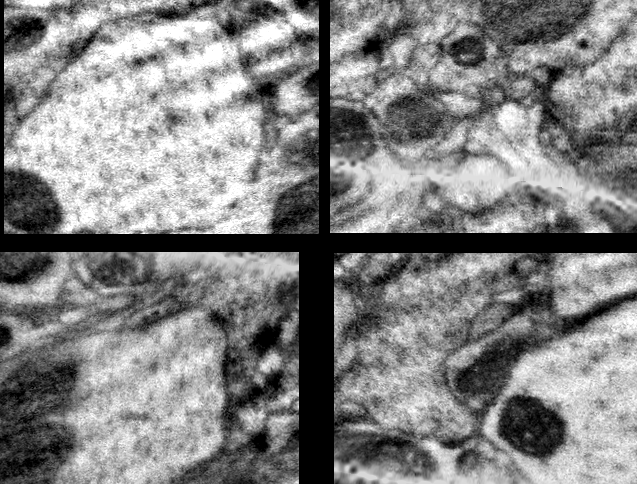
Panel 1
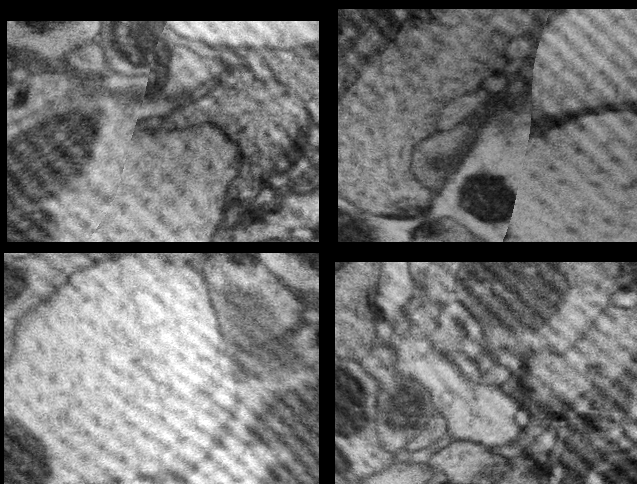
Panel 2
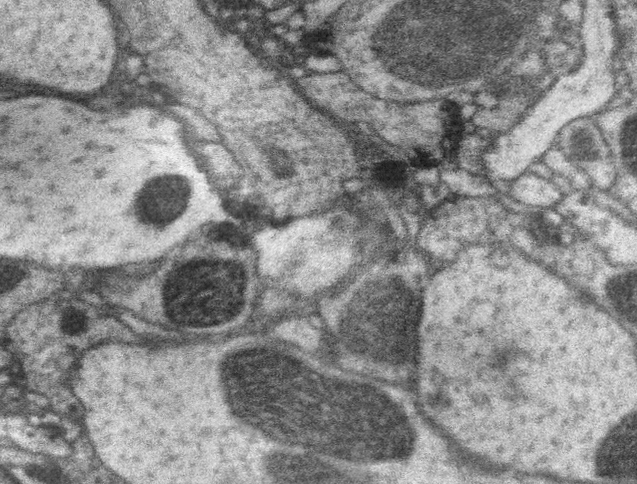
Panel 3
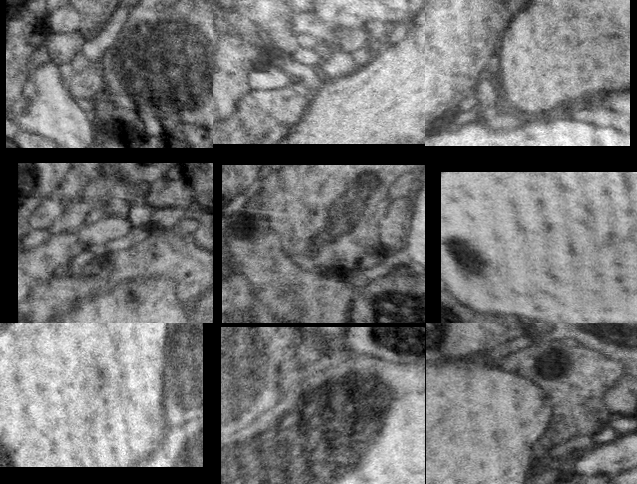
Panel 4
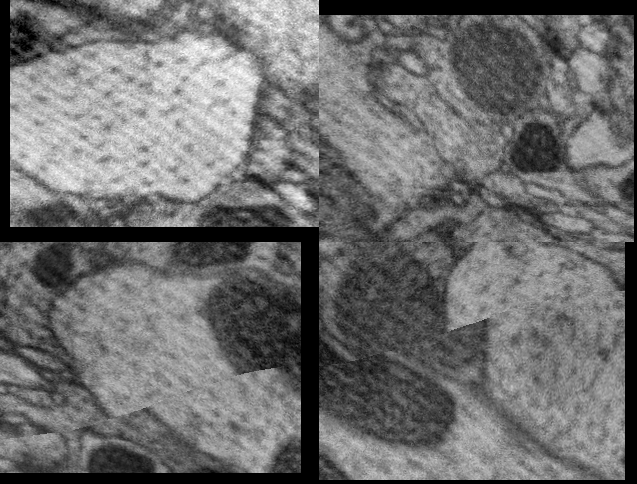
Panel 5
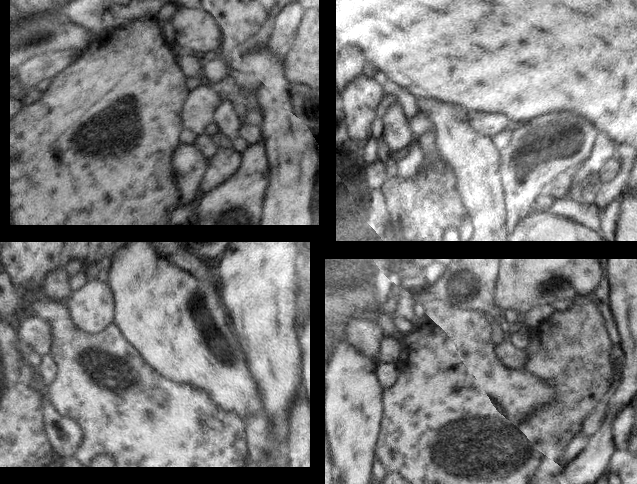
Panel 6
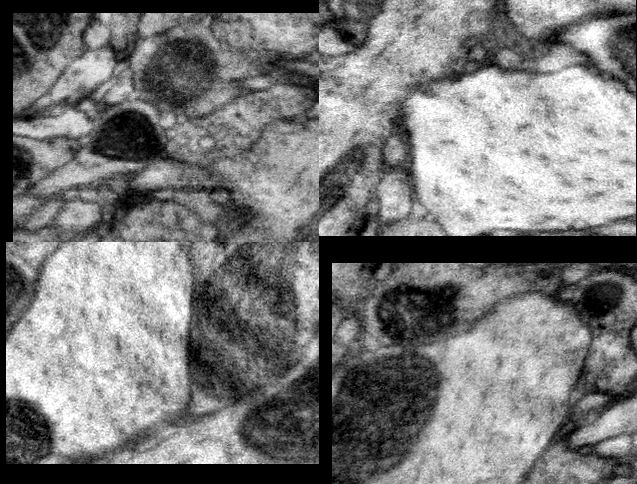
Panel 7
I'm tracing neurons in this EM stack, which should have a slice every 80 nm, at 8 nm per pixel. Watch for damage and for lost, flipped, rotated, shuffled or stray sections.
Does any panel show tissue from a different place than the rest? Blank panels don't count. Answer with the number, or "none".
6

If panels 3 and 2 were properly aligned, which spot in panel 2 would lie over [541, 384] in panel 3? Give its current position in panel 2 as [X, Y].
[102, 377]

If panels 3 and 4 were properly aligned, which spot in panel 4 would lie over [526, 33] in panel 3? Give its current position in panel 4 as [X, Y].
[109, 66]

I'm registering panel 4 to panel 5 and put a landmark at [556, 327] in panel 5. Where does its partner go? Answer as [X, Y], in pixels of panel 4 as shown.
[97, 375]

